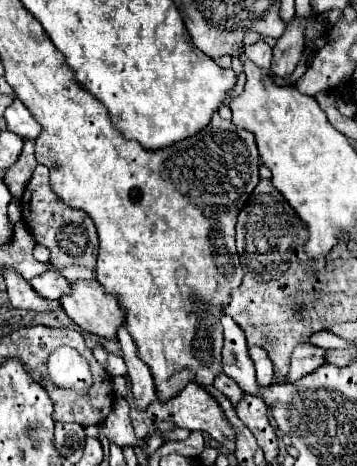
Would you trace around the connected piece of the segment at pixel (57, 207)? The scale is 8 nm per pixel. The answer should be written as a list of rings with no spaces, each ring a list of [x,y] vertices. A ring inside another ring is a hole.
[[[38,165],[32,173],[32,179],[28,181],[24,195],[20,199],[22,209],[22,221],[28,225],[30,233],[34,235],[38,245],[44,245],[50,249],[50,263],[56,267],[66,265],[84,265],[94,269],[96,267],[96,255],[98,255],[98,233],[88,217],[88,213],[80,209],[72,209],[58,199],[58,195],[52,191],[48,183],[48,169],[44,165]]]

